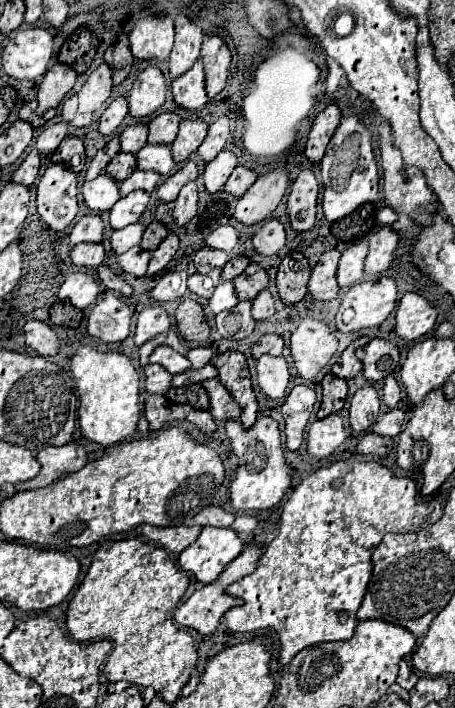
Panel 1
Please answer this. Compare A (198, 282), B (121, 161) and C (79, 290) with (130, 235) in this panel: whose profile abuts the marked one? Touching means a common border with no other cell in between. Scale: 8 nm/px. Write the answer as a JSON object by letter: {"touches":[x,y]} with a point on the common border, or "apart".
{"A":"apart","B":"apart","C":"apart"}

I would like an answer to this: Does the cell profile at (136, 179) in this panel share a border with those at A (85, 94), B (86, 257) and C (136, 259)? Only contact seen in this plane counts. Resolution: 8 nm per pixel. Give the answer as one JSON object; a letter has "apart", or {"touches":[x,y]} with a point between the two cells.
{"A":"apart","B":"apart","C":"apart"}

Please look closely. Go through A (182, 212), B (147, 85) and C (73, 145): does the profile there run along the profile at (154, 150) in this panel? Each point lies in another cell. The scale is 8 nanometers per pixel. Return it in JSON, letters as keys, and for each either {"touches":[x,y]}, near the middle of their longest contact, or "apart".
{"A":"apart","B":"apart","C":"apart"}

